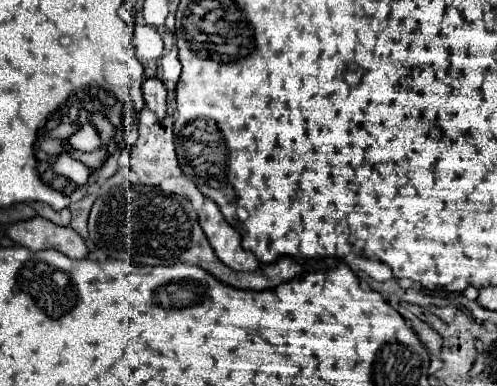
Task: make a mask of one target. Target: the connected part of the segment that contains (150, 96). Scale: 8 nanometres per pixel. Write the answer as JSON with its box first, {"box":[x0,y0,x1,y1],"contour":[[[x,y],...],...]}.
{"box":[143,77,167,121],"contour":[[[149,77],[145,83],[143,83],[143,99],[145,99],[145,105],[157,115],[157,119],[161,121],[167,113],[167,91],[165,91],[165,85],[161,79],[157,77]]]}

